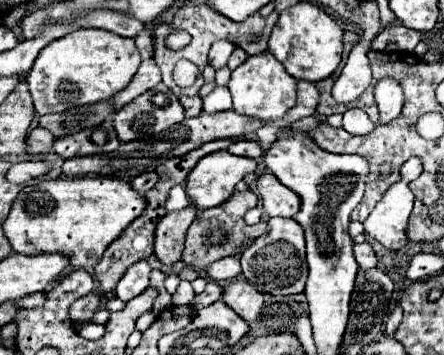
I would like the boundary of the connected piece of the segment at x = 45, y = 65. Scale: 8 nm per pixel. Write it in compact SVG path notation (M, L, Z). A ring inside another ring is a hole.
M76 30L68 36L50 42L34 60L26 78L34 100L36 114L66 112L74 106L108 100L124 90L140 66L140 52L130 38L122 38L106 30Z

